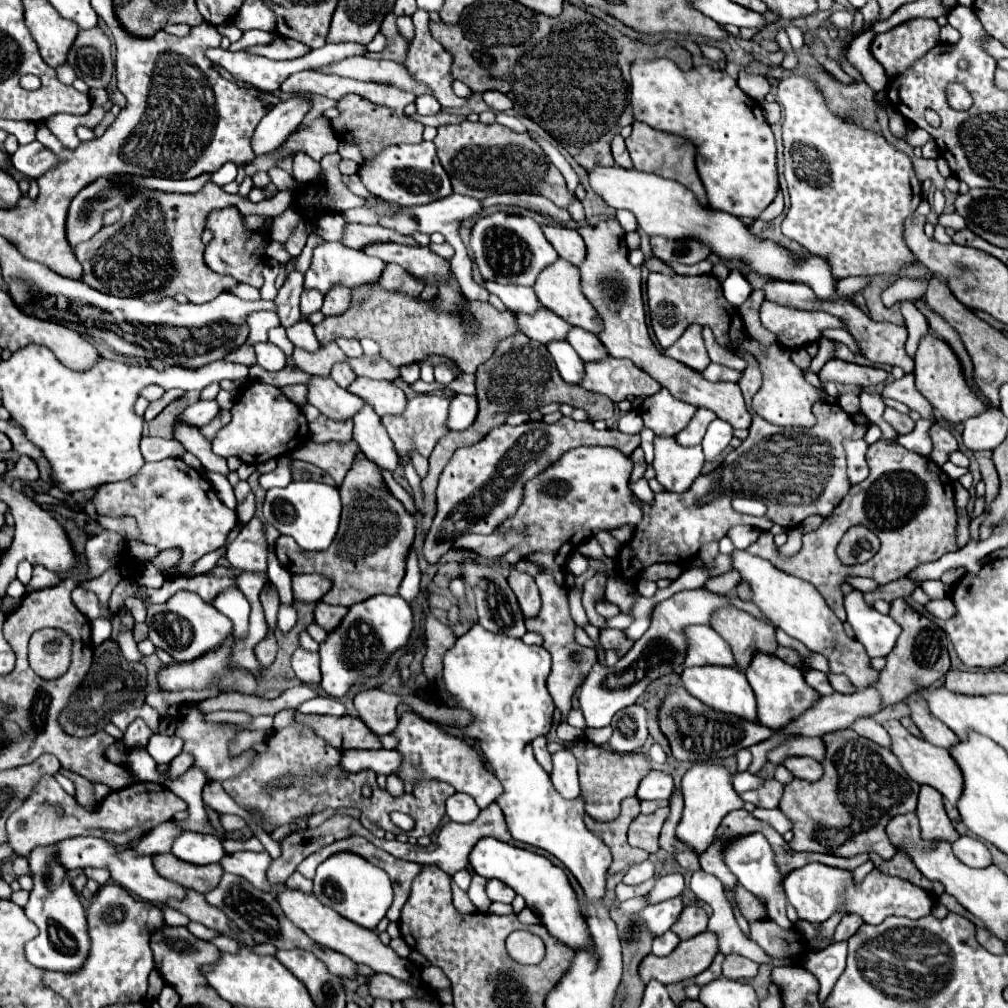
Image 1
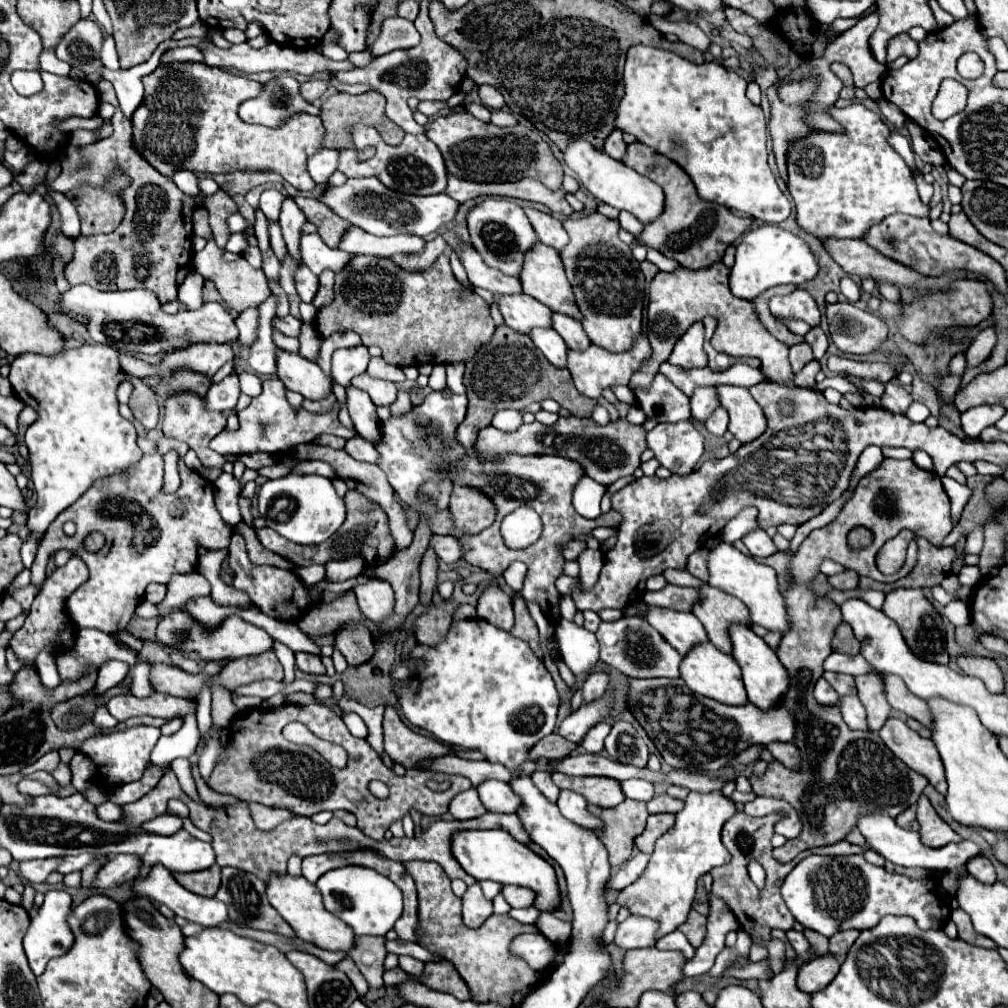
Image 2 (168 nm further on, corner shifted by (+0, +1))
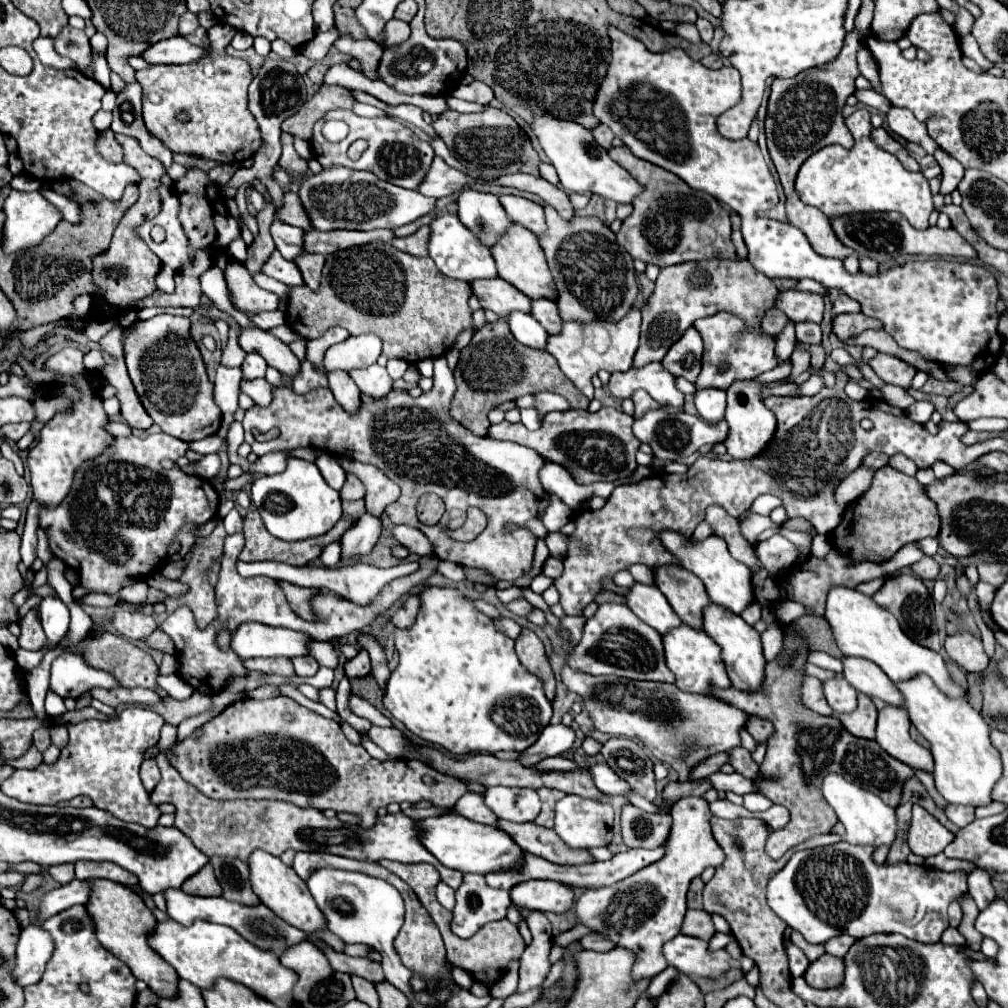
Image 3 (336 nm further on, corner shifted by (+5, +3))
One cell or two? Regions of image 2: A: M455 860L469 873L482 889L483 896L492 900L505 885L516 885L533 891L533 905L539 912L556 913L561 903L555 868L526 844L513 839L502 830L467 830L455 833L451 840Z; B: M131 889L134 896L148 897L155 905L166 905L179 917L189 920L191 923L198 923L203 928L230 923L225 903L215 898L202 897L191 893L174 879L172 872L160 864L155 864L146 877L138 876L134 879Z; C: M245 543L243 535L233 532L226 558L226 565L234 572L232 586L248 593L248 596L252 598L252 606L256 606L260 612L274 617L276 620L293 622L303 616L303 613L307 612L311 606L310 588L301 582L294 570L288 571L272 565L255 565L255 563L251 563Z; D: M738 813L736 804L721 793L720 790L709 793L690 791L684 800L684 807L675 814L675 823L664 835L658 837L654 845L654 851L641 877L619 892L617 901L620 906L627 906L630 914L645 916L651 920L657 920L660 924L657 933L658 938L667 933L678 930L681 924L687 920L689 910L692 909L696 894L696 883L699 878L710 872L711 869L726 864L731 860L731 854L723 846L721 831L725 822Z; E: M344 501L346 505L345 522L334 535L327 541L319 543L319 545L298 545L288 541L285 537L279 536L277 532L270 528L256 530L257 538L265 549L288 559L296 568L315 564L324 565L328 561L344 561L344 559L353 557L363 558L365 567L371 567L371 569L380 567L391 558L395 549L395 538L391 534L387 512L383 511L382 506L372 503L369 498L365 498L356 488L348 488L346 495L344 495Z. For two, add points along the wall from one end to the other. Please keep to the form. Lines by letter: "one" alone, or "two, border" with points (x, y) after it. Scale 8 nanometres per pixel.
A: two, border (478, 882), (482, 879), (489, 879), (504, 885)
B: one
C: one
D: one
E: one

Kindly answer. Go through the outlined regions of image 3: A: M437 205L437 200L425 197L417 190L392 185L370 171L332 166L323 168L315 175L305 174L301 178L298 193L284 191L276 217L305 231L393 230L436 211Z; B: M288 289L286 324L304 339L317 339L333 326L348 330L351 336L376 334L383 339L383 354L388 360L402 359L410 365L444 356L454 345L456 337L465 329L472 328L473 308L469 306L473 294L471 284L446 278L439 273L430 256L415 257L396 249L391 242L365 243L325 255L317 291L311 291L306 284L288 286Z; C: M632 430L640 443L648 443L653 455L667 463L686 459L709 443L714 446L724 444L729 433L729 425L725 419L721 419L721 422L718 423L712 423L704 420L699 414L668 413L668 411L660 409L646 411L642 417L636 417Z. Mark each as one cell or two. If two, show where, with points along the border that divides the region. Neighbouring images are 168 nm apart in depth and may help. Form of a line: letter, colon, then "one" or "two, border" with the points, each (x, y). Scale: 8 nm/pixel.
A: two, border (297, 193), (305, 211), (313, 229)
B: one
C: one

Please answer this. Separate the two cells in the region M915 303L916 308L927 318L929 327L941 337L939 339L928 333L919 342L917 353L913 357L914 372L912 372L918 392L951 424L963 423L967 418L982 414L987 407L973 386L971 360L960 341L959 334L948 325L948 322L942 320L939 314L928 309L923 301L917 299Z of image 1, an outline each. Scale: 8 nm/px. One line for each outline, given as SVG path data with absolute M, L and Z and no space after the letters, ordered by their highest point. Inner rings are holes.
M917 299L915 303L916 308L918 308L920 313L923 313L925 318L927 318L929 327L936 332L943 341L947 341L947 344L953 348L955 354L957 354L957 357L961 360L967 382L974 385L972 382L971 360L967 355L967 351L964 349L963 343L960 341L959 334L948 325L948 322L942 320L941 317L939 317L939 314L935 314L931 309L928 309L928 306L924 305L923 301Z
M930 333L923 336L914 357L915 385L920 394L951 424L963 423L967 418L982 414L987 409L979 392L967 382L961 360L947 341Z

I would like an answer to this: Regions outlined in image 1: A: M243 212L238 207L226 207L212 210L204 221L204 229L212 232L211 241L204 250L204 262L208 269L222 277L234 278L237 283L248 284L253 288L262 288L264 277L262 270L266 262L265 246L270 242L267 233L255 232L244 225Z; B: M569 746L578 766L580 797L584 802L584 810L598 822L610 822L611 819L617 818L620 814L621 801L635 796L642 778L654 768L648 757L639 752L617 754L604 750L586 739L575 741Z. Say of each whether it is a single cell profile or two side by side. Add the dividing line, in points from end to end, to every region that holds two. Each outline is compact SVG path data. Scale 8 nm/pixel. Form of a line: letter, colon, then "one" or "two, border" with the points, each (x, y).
A: one
B: one

